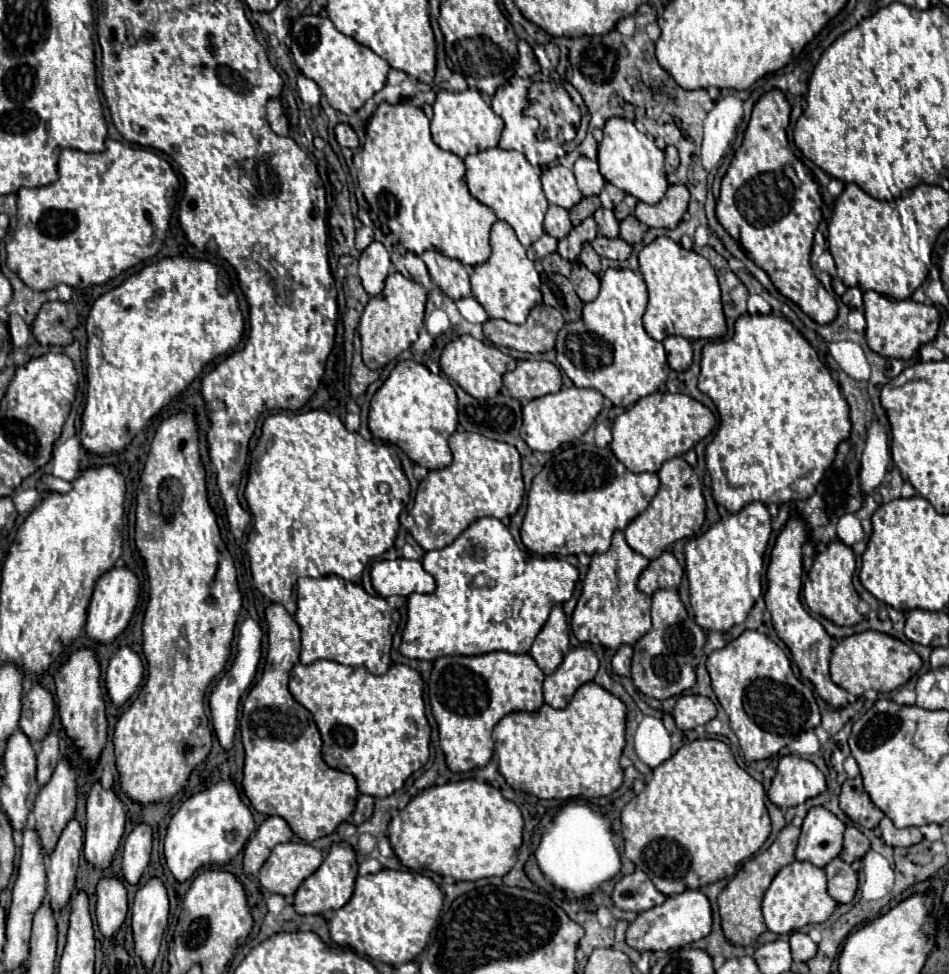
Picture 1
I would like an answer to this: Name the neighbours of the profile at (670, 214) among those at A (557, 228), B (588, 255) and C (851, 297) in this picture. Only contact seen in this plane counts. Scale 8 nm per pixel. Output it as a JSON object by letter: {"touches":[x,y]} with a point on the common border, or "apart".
{"A":"apart","B":"apart","C":"apart"}

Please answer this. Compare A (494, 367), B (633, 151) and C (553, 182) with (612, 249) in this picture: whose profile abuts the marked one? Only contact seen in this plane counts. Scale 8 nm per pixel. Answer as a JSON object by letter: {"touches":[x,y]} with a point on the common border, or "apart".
{"A":"apart","B":"apart","C":"apart"}

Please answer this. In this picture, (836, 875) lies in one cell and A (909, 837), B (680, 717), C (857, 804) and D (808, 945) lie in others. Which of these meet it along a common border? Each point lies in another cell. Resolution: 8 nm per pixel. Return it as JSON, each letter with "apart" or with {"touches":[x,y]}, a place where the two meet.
{"A":"apart","B":"apart","C":"apart","D":"apart"}

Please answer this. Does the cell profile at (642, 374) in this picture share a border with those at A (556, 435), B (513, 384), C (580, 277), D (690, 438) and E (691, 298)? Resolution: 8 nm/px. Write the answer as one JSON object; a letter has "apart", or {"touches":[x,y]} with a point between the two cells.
{"A":{"touches":[589,388]},"B":{"touches":[560,370]},"C":{"touches":[599,290]},"D":{"touches":[643,396]},"E":{"touches":[645,309]}}

